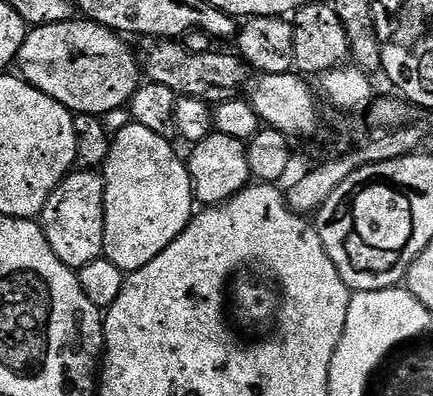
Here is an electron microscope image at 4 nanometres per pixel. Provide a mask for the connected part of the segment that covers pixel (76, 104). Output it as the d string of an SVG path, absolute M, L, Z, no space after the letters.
M81 17L68 19L65 23L43 25L32 28L26 34L23 45L17 54L17 63L20 78L25 79L33 87L38 87L47 97L51 97L78 115L93 114L107 117L112 111L117 111L126 106L132 99L139 86L139 59L133 56L133 51L125 43L120 34L107 29L98 23L91 23Z

